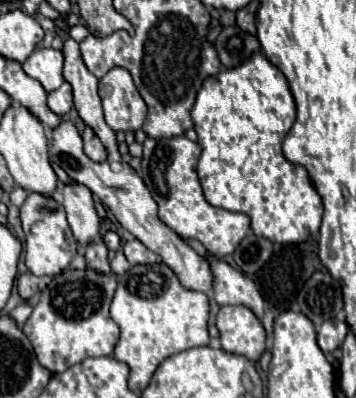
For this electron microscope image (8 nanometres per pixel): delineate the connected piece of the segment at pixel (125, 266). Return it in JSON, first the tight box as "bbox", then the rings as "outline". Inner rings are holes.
{"bbox":[110,251,130,275],"outline":[[[116,251],[116,253],[112,253],[112,257],[110,257],[110,267],[112,267],[112,271],[114,271],[116,275],[124,275],[124,273],[130,269],[130,263],[126,261],[126,257],[124,257],[122,251]]]}

